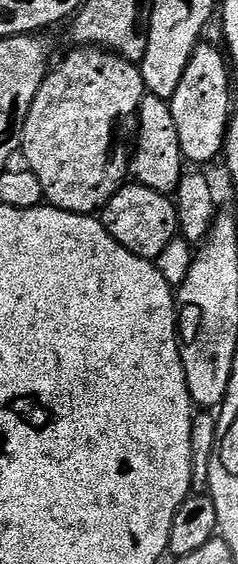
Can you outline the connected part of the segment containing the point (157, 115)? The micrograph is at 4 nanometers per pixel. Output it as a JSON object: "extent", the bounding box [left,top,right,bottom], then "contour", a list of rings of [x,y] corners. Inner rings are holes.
{"extent":[130,93,186,195],"contour":[[[145,93],[140,109],[134,115],[136,121],[136,151],[130,154],[130,174],[139,185],[159,194],[175,195],[180,178],[186,172],[182,148],[178,144],[178,128],[174,128],[171,105],[165,99]]]}

